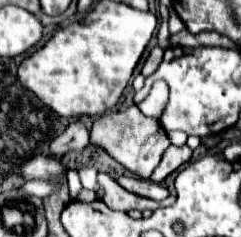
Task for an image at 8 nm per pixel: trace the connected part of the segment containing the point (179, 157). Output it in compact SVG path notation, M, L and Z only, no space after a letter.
M171 145L165 153L163 153L163 159L161 159L161 163L159 163L159 167L155 169L155 173L151 175L151 181L155 181L155 183L161 183L167 175L171 175L175 169L179 169L183 163L187 163L189 159L191 159L191 149L187 147L187 145L183 145L183 147L175 147L175 145Z

